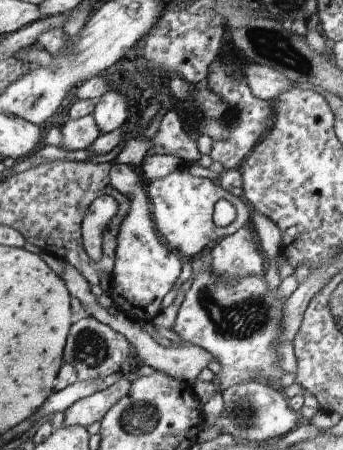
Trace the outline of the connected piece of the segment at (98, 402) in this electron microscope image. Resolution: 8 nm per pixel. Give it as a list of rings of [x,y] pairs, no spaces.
[[[123,376],[109,388],[77,400],[64,412],[63,426],[79,425],[87,428],[93,422],[101,422],[108,410],[127,394],[131,381],[132,377]]]

